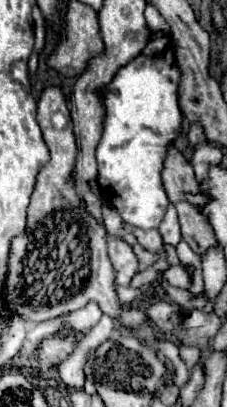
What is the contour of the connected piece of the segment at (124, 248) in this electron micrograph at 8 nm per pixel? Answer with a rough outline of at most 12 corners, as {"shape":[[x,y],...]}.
{"shape":[[108,235],[116,283],[128,287],[140,265],[134,247]]}

